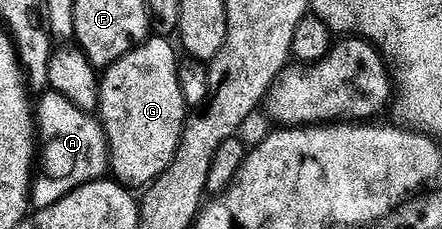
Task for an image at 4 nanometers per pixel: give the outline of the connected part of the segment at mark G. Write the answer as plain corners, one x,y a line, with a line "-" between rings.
162,34
151,35
131,52
121,56
100,76
100,119
110,143
110,167
113,175
123,185
139,188
138,190
153,184
156,178
160,178
160,174
164,174
164,170
168,170
172,158
176,158
176,150
182,141
182,132
186,129
188,119
188,109
178,77
180,56
179,53
174,53
173,46
165,39
169,40

